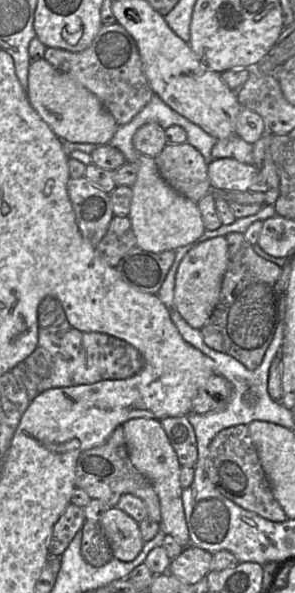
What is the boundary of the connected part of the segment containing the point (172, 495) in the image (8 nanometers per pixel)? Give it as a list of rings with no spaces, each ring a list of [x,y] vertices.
[[[133,418],[123,425],[127,451],[133,466],[151,482],[160,501],[161,529],[171,535],[183,547],[190,546],[180,484],[181,465],[160,420]]]

